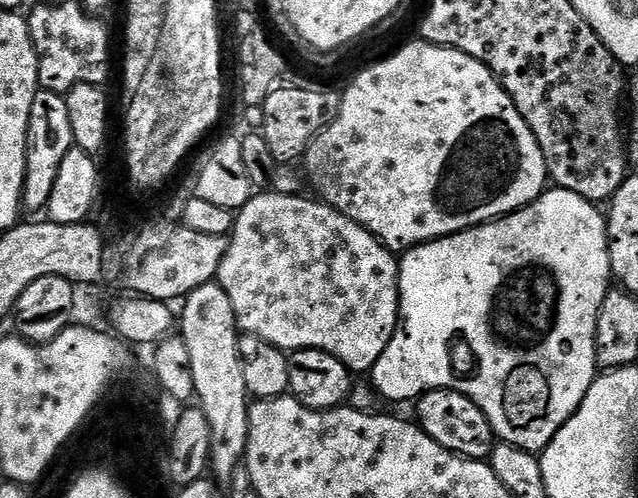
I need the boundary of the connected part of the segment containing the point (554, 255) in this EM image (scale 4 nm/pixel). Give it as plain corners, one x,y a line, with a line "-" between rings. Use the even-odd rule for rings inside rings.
560,187
546,188
540,197
534,199
530,205
524,205
522,209
516,209
515,212
509,213
506,217
499,217
495,221
486,221
483,225
477,225
474,229
465,229
461,233
452,233
446,237
436,237
434,241
428,241
422,245
417,245
413,249
406,249
399,257
399,272
397,274
397,286
399,287
399,324
395,335
391,339
391,343
387,343
387,351
383,351
383,355
379,355
379,359
374,363
371,370
372,388
375,390
378,398
386,397
389,401
410,401
416,402
424,393
430,393
432,389
454,389
457,393
467,395
467,399
471,399
483,411
483,415
491,423
494,434
504,444
514,445
520,449
526,449
529,453
540,454
541,450
546,449
551,443
551,439
556,435
562,427
567,423
567,419
571,419
571,415
583,403
583,399
587,395
587,391
591,387
593,378
598,376
599,366
597,363
597,352
595,351
595,335
597,334
597,320
599,319
599,307
603,303
603,299
609,294
611,288
611,274
609,271
609,227
607,217
604,212
601,213
594,202
583,199
583,195
575,195
575,191
567,191

